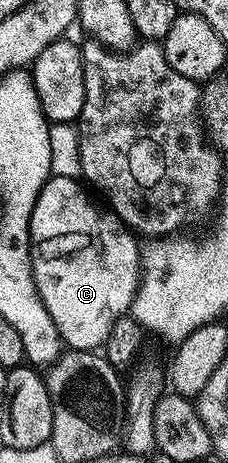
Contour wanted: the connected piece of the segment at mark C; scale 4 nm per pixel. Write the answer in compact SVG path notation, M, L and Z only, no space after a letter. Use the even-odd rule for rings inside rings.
M52 176L43 184L43 190L33 207L31 216L31 273L35 277L35 286L41 303L45 303L45 311L49 311L60 337L63 338L64 346L71 351L95 351L106 342L107 336L111 334L112 322L130 310L141 276L141 245L140 242L135 242L136 234L128 229L114 212L106 211L107 213L99 214L98 207L91 202L90 195L78 185L79 183L74 177Z

